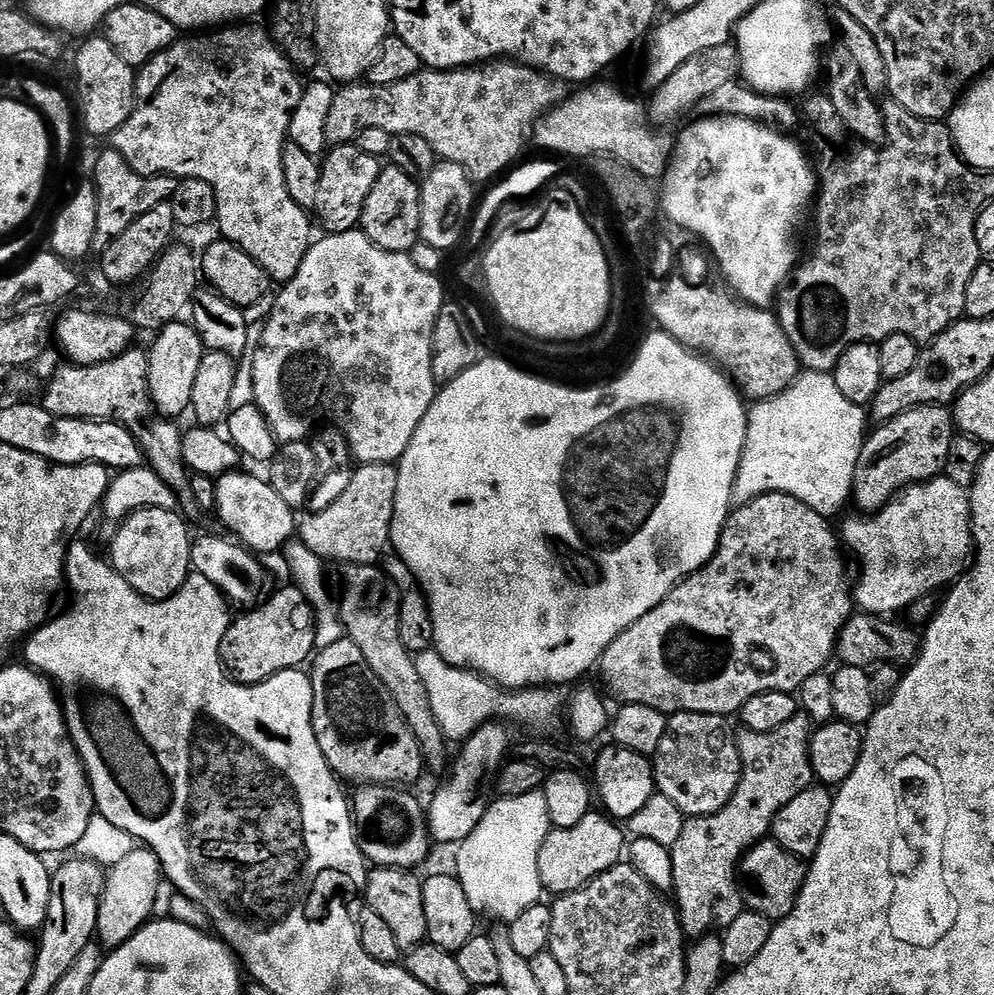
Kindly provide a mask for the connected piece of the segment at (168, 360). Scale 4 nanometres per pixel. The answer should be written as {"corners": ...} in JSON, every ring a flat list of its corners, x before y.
{"corners":[[188,322,166,325,153,340,156,341,148,352,148,399,161,417,177,418,191,409,194,377,198,374,198,366,206,349,200,335]]}

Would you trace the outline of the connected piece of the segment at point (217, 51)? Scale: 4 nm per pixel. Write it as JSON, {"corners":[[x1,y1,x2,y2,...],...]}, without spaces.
{"corners":[[224,26,219,30,209,31,207,34,192,34,189,40,184,40,184,38,177,39,176,43,172,44,166,50,162,50,155,56,155,58,150,61,149,64,144,65,143,68,139,69,137,78,136,78,136,101,134,102,134,106,132,107,132,113,130,114,130,118,128,121,121,126,116,132,112,133,110,137,111,147,119,154,121,158,129,164,134,171,140,176,162,176,169,175,173,178,179,178,180,180,201,180,202,182,209,185,212,188,213,194,216,196,216,210,214,213,214,224,217,224,220,227,219,235,223,237,223,239,228,240,231,244,236,244,237,247,241,249,241,251,245,252,253,259,258,266,262,268,262,270,267,274,269,281,276,282,276,280,280,280,279,282,287,282,294,278,294,274,298,274,298,266,302,266,302,258,306,258,306,254,308,253,310,245,313,243,314,235,312,236,312,224,313,221,310,219,308,221,308,216,304,213,305,209,301,207,301,205,296,204,290,198,290,194,287,193,286,190,286,182,283,180,283,150,286,141,288,140,288,126,290,124,290,118,294,114,294,110,298,106,298,102,300,101,300,94,302,91,302,83,300,84,300,80,296,75,298,75,297,69,294,67,291,60,288,59,287,56,284,55,283,52,280,51,280,45,276,43,275,40,272,39,271,35,267,31,259,32,256,28,240,28,244,26]]}

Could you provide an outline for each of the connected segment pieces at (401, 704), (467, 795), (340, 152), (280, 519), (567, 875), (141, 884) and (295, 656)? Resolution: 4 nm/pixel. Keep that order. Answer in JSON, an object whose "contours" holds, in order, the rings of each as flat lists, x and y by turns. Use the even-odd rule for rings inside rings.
{"contours":[[[358,564,347,569,344,576,344,593,340,596,340,608,338,607,338,617,344,628,344,635,347,639,362,650,362,658,367,671,380,679,382,687,388,691,388,696,392,699,392,704,396,707,396,712,408,723,411,739,420,745,420,753,424,756,424,763,429,769,440,768,444,764,444,747,446,741,438,722,434,718,434,710,430,710,430,698,426,694,426,686,422,686,422,678,418,678,418,670,413,653,410,653,402,646,400,638,400,601,396,595,396,589,392,586,392,581,384,573,383,567,374,564]],[[491,724,479,728,474,735,463,741,460,753,456,756,456,765,448,776,448,781,436,792,432,805,426,808,428,835,440,844,459,845,476,829,478,822,488,813,490,793,496,783,496,776,509,759,508,747,512,740,503,725]],[[355,143,335,145,323,157,318,178,315,219,328,234,342,234,353,231,362,218,362,210,366,206,366,198,370,198,370,190,374,190,374,182,380,177,382,164,377,157,362,154]],[[237,470,219,477,215,485,215,515,220,516,221,522,233,532,231,535,245,548,256,554,279,553,293,539,296,530,294,509,278,498,267,479,259,480,256,476,247,476,244,470]],[[589,810,578,826,553,828,546,842,542,842,542,850,538,854,538,874,544,892,553,892,556,898,565,896,585,888,594,878,598,878,598,874,606,874,606,870,621,863,626,852,626,839,620,828,619,823,613,822,600,810]],[[143,846,133,847,122,862,107,869,104,893,96,915,96,936,105,949,122,946,153,919,152,911,156,908,156,895,160,892,160,884,162,885,160,864,156,861,156,856]],[[295,586,284,588,272,597,265,599,254,608,249,608,243,614,229,623,226,634,220,643,220,663,224,671,238,684,260,684,274,674,285,672,291,668,300,668,309,663,314,652,316,617,313,607]]]}

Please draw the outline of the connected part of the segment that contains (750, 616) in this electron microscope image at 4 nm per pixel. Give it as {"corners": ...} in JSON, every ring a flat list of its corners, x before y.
{"corners":[[771,492,759,496,749,502,741,504,729,515,728,523,724,525,724,533,720,535,720,544,712,555,712,561,704,565,693,576,680,581,673,588,672,593,654,610,650,610,638,622,634,622,601,656,598,665,600,676,608,687,607,695,620,700,621,705,641,704,650,706,654,710,665,714,677,712,693,712,703,716,731,717,730,714,739,713,740,707,752,696,767,692,795,693,814,674,827,669,828,659,833,659,836,650,836,640,844,628,845,622,854,615,854,597,850,591,850,580,844,577,845,553,842,551,841,541,832,533,829,521,822,514,818,514,810,506,803,504,798,498]]}

